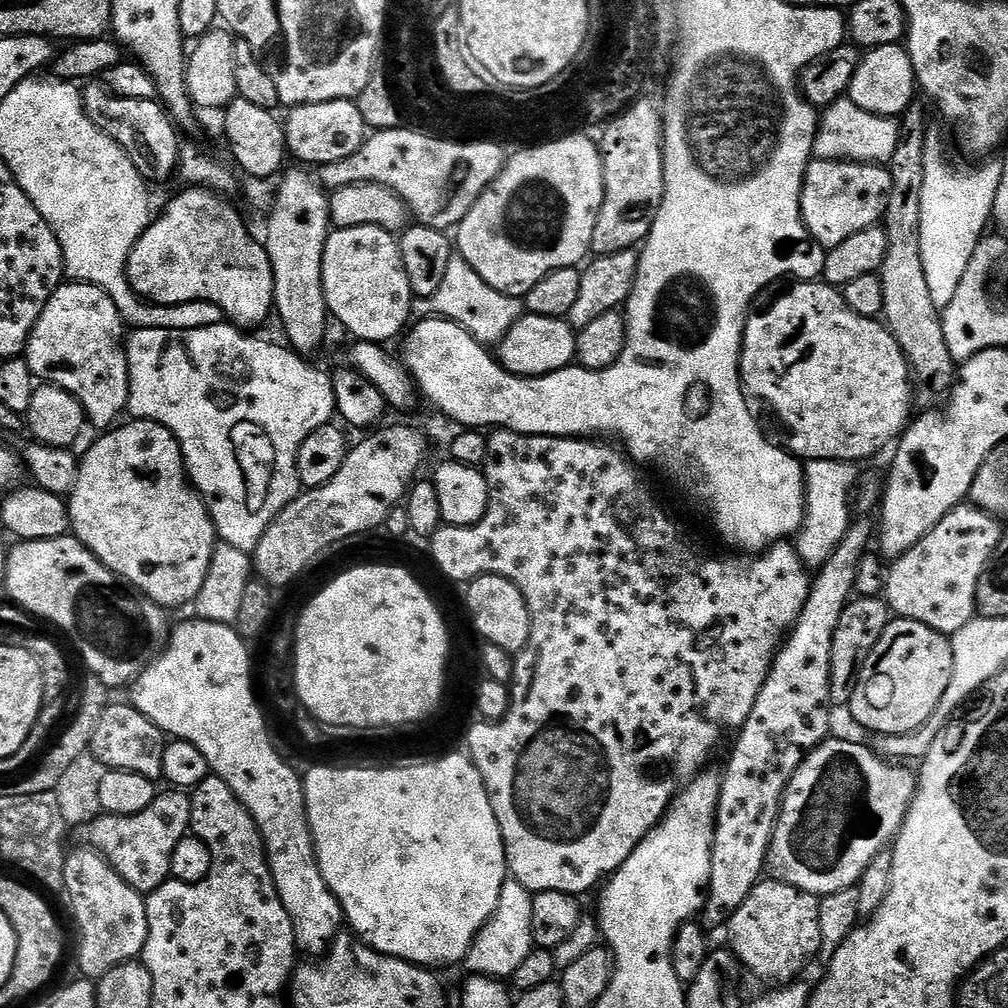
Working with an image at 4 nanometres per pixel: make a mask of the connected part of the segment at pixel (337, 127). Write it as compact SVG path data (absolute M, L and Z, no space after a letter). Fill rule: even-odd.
M335 100L307 104L291 109L283 121L288 151L304 166L323 166L330 162L342 162L359 150L366 139L366 125L358 106L351 100Z

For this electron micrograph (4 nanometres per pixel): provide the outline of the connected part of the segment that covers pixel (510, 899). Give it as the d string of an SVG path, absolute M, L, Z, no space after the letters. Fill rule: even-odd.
M509 878L504 883L502 898L498 898L494 914L484 923L462 961L463 967L468 967L472 976L490 976L493 980L504 982L515 974L522 962L526 962L528 955L534 951L530 926L532 898L533 893L516 880Z

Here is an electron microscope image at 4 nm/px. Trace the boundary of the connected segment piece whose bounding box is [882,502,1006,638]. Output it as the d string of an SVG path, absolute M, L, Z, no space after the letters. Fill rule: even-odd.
M968 502L950 510L950 514L946 514L946 518L942 518L942 522L938 522L938 526L934 526L926 538L922 538L922 542L910 546L910 550L891 561L892 569L887 569L882 591L889 609L901 620L922 622L922 626L930 626L930 630L938 630L949 638L962 630L962 626L969 624L977 615L978 578L982 578L998 542L1006 535L1005 529L1000 529L1000 524L997 517Z

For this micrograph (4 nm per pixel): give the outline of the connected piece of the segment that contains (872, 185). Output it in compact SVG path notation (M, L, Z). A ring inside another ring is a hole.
M813 158L804 175L800 213L810 234L827 250L846 242L853 234L877 227L884 219L889 194L890 174L885 165Z

